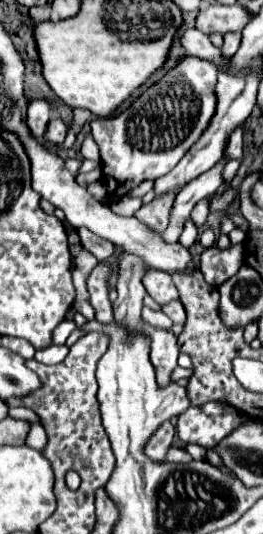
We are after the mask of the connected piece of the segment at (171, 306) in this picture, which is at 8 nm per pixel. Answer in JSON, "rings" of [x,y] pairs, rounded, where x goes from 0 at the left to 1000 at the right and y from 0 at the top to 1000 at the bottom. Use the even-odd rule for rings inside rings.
{"rings":[[[658,562],[643,569],[620,569],[612,584],[627,584],[665,607],[703,607],[707,603],[707,584],[684,562]]]}

